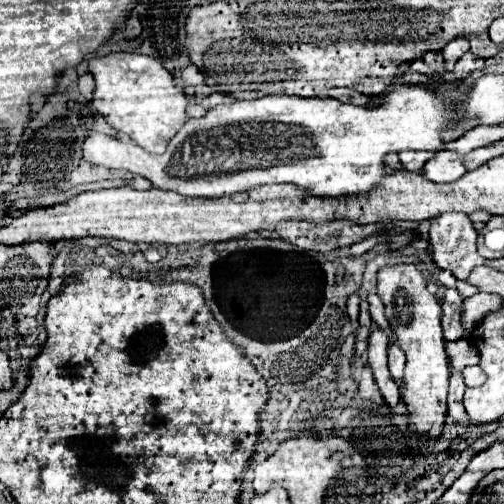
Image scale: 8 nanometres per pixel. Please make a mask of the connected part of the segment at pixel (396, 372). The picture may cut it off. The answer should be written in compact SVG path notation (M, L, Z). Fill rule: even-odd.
M393 343L393 345L389 347L389 373L391 373L391 379L399 383L399 381L403 379L403 369L405 369L403 351L399 349L397 343Z

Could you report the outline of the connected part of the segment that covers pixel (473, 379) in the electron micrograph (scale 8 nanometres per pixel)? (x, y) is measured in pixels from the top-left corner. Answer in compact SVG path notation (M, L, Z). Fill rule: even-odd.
M478 365L467 366L462 370L463 379L465 379L465 385L467 387L478 387L483 385L486 381L486 374Z

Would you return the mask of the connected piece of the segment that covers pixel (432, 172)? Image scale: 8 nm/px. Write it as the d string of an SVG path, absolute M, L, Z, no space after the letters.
M439 151L425 163L425 177L433 183L453 183L467 173L461 159L453 151Z

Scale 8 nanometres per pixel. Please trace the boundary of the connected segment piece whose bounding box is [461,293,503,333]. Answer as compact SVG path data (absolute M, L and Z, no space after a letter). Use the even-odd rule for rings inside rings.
M477 293L469 299L465 299L463 313L461 313L463 329L469 333L471 327L475 327L479 323L483 313L493 311L497 305L503 305L503 299L499 295L491 295L491 293Z

